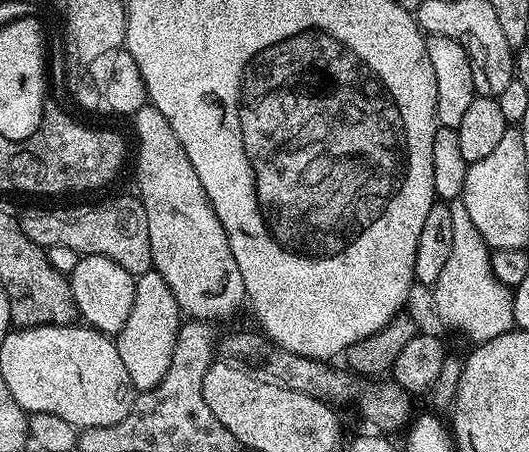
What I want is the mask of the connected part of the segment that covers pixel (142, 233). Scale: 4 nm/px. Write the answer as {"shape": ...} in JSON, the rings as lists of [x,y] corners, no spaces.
{"shape":[[[130,195],[110,199],[107,203],[94,203],[91,207],[58,207],[55,211],[34,207],[20,215],[20,226],[37,247],[45,249],[52,245],[68,245],[68,249],[80,257],[108,257],[137,277],[152,270],[154,262],[148,237],[148,213],[144,213],[142,200]]]}

